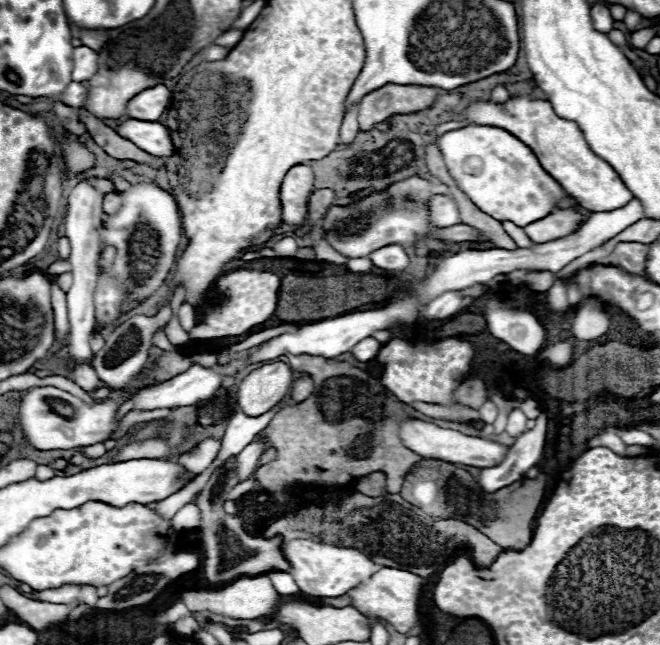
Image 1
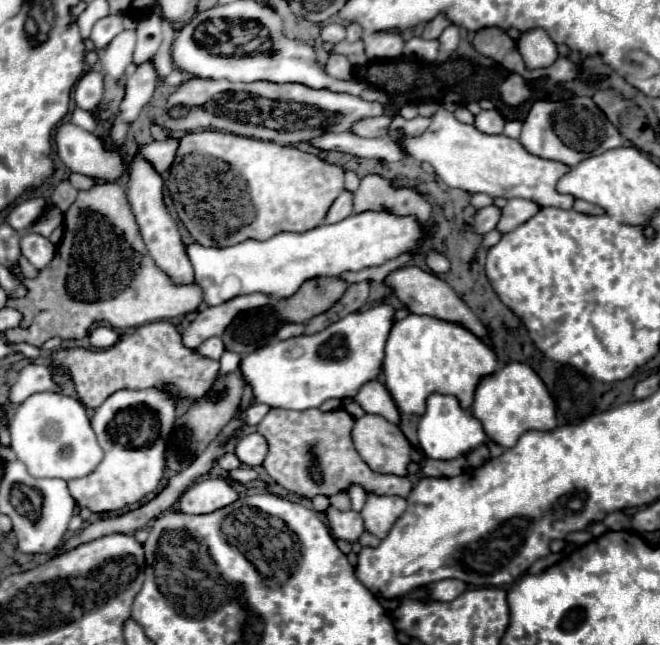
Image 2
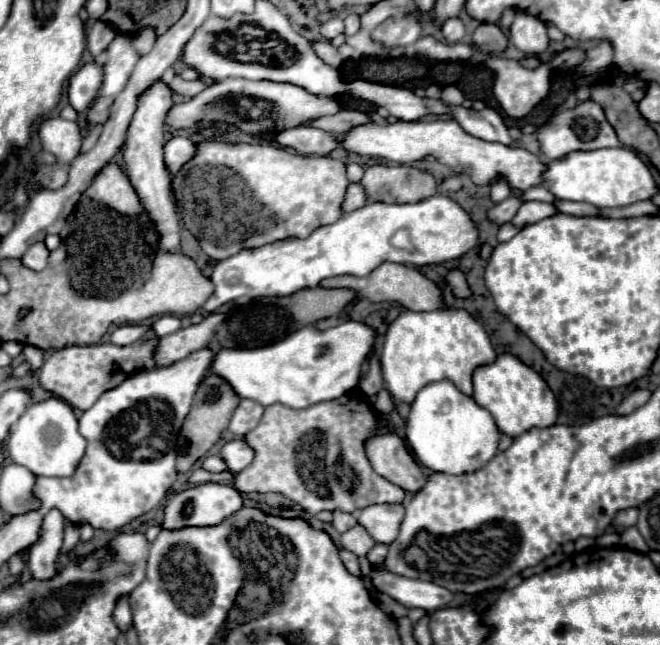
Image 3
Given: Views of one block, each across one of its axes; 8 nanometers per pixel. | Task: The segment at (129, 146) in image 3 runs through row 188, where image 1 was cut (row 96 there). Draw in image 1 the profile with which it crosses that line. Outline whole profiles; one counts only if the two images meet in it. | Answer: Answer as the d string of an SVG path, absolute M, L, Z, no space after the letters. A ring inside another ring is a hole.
M162 84L154 88L146 88L128 102L126 114L128 118L156 122L162 116L162 112L168 108L170 98L172 98L172 92Z

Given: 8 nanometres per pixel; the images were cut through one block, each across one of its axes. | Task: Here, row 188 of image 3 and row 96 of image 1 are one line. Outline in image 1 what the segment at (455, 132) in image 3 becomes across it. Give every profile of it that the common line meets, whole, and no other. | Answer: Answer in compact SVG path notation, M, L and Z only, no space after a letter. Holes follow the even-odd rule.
M522 94L510 98L506 104L492 104L488 100L476 102L454 120L464 120L464 118L468 118L474 124L486 124L486 126L508 130L518 140L522 140L528 148L532 148L542 168L556 182L560 182L560 186L572 198L576 198L576 202L586 210L612 212L616 208L626 206L634 198L632 192L620 180L620 176L612 170L612 166L590 150L578 124L574 124L574 120L560 118L548 100L530 100L526 94Z

